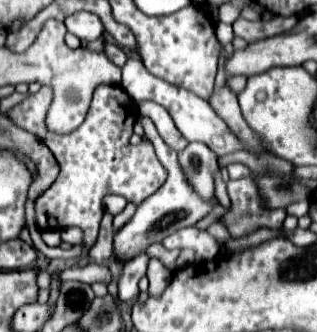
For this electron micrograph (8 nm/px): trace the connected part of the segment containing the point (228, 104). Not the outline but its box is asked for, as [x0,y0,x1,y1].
[208,83,264,153]

